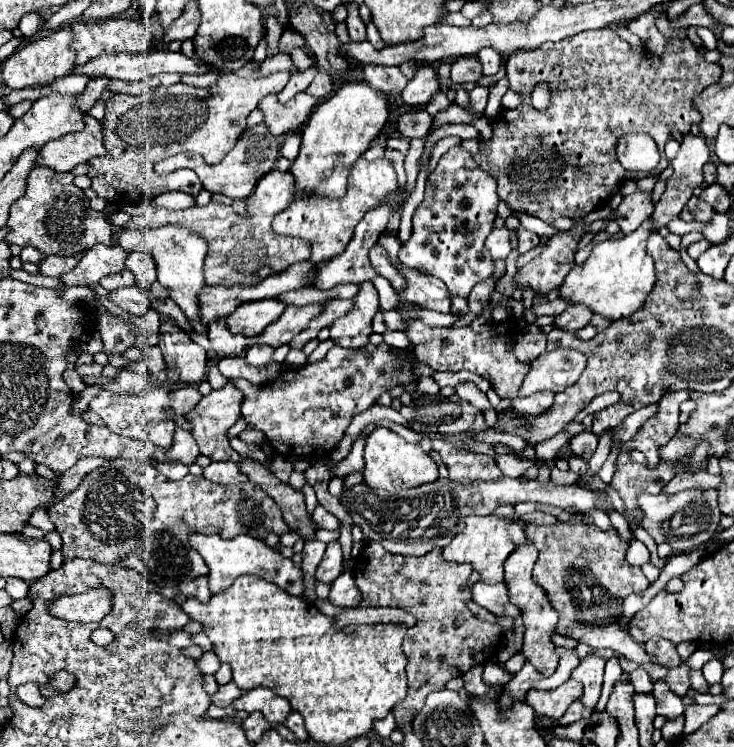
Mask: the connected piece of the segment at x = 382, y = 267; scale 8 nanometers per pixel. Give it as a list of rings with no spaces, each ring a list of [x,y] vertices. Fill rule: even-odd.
[[[374,246],[374,248],[370,250],[370,262],[372,262],[372,268],[374,268],[380,276],[384,276],[384,278],[390,280],[390,284],[392,284],[392,288],[394,288],[396,292],[400,292],[400,290],[404,288],[404,278],[400,276],[400,272],[396,270],[396,266],[390,264],[388,254],[386,254],[380,246]]]

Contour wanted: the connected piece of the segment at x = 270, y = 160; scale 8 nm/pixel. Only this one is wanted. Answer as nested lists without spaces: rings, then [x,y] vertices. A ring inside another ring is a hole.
[[[258,124],[250,132],[242,134],[242,138],[224,156],[224,160],[220,164],[206,164],[202,160],[202,156],[182,152],[182,154],[176,154],[176,156],[170,156],[170,158],[158,162],[156,172],[158,174],[170,174],[170,172],[180,170],[180,168],[190,168],[198,174],[200,182],[204,184],[204,188],[208,192],[212,192],[212,194],[218,192],[218,194],[224,194],[228,198],[248,198],[254,192],[260,178],[274,168],[274,162],[278,160],[278,154],[280,154],[280,146],[282,146],[282,138],[272,136],[264,124]]]

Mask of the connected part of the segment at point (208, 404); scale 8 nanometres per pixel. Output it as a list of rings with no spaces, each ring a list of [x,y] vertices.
[[[226,384],[222,390],[212,390],[208,396],[200,398],[196,408],[186,414],[186,420],[192,424],[192,436],[200,448],[200,454],[212,458],[212,460],[232,460],[240,464],[244,460],[228,442],[228,430],[234,426],[234,422],[240,418],[240,406],[242,406],[242,392],[234,388],[232,384]]]

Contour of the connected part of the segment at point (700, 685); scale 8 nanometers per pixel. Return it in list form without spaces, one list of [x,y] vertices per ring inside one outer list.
[[[690,670],[690,684],[696,692],[702,692],[702,694],[708,692],[708,682],[704,680],[702,670]]]

